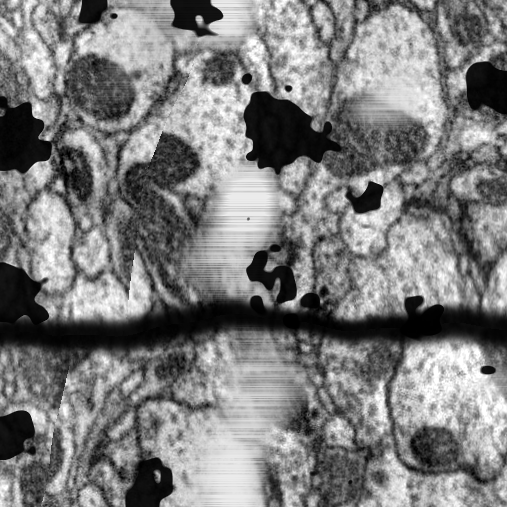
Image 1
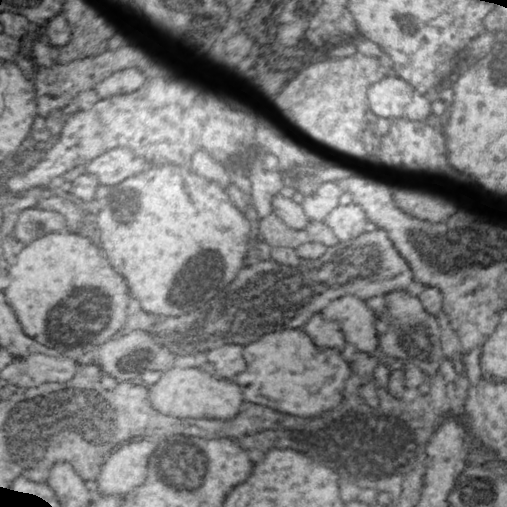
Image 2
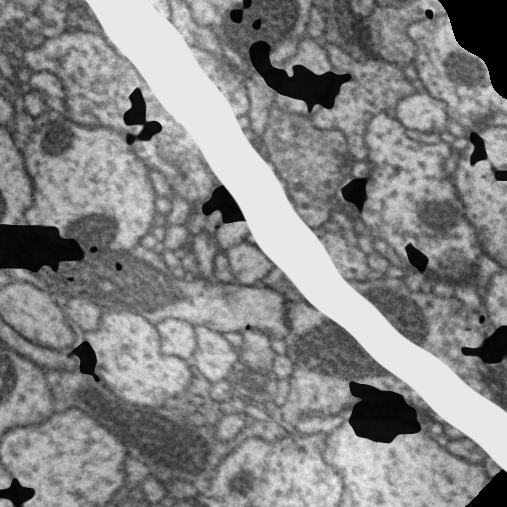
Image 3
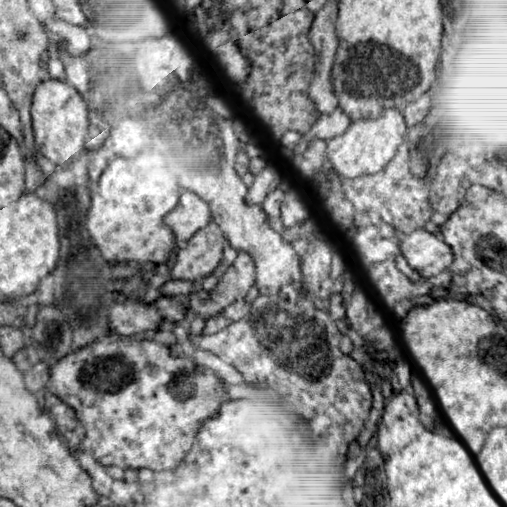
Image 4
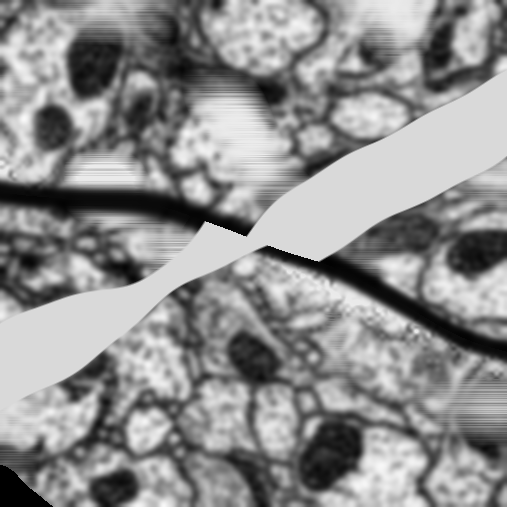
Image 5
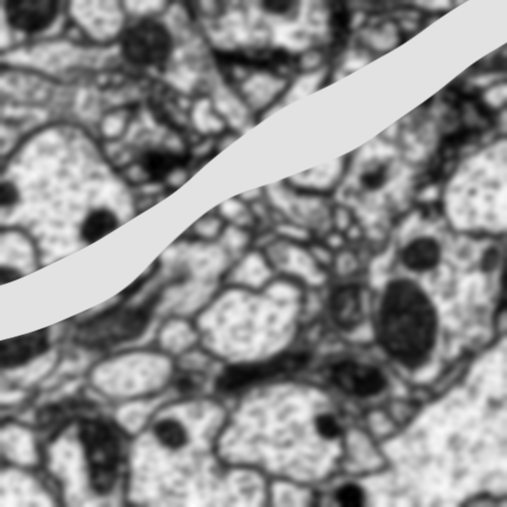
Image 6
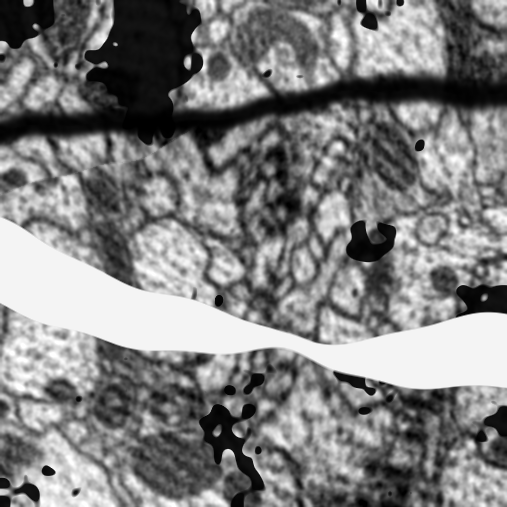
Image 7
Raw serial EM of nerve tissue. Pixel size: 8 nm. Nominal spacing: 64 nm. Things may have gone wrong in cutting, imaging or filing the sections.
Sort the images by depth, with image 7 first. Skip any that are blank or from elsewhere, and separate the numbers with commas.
7, 6, 5, 4, 3, 2, 1

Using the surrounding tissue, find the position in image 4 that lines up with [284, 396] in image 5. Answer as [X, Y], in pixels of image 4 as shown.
[342, 144]

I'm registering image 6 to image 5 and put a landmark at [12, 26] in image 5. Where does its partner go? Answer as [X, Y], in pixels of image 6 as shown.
[492, 307]

